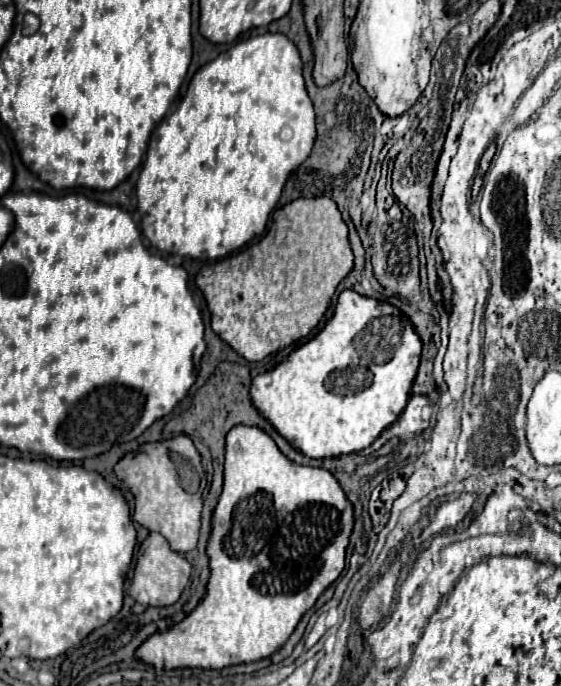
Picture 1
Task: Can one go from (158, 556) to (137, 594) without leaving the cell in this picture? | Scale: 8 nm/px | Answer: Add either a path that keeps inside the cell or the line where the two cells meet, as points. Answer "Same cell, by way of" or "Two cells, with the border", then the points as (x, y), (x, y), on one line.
Same cell, by way of (150, 576)

